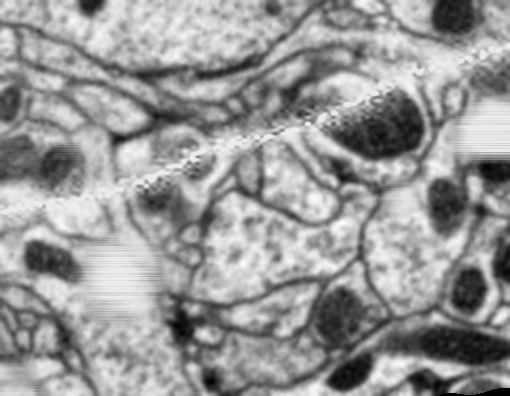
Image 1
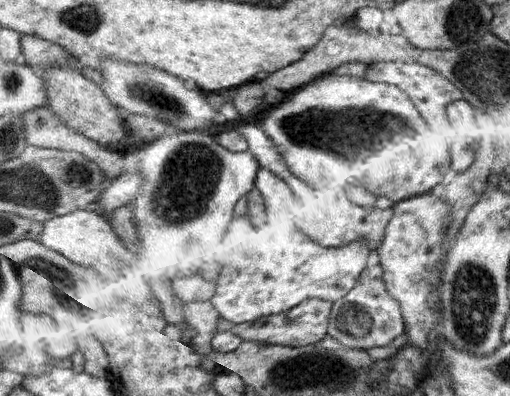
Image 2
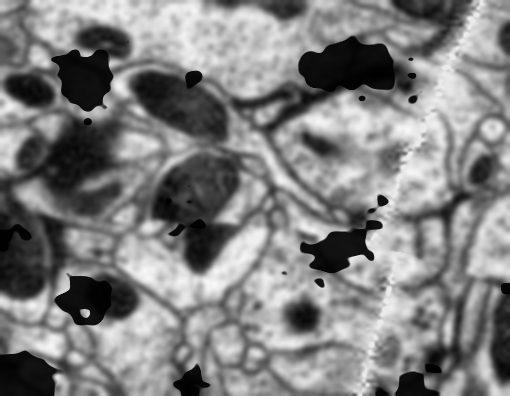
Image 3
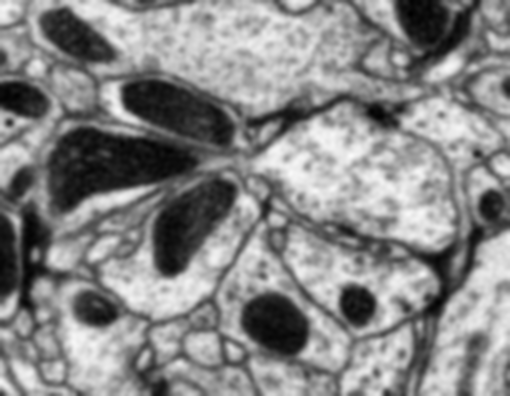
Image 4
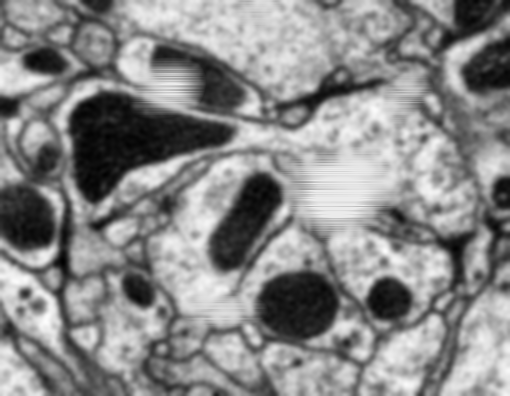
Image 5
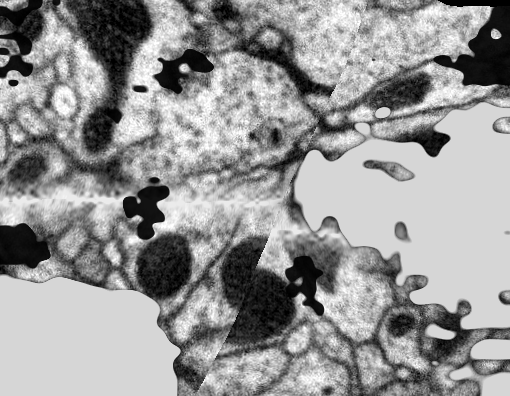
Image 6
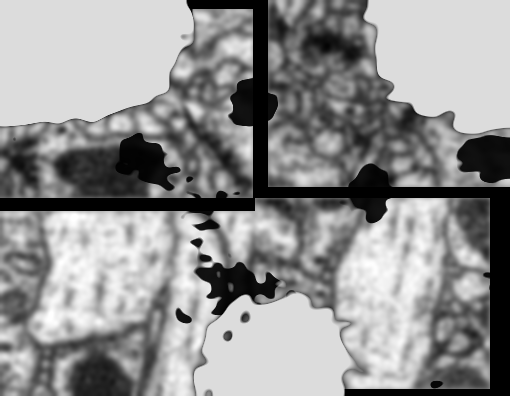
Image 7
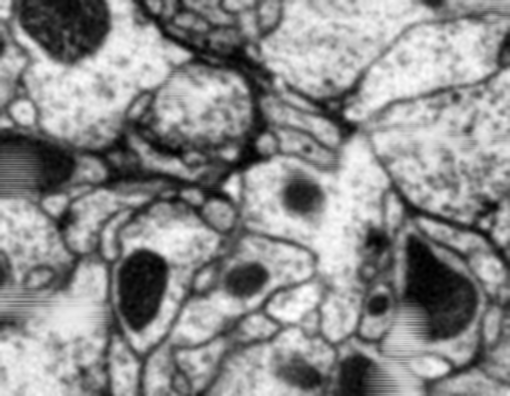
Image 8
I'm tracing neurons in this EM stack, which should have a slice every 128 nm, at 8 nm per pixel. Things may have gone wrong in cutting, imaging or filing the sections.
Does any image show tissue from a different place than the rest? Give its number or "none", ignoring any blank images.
7

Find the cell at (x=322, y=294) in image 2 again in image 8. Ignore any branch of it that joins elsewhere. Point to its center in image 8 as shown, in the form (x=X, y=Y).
(x=258, y=266)

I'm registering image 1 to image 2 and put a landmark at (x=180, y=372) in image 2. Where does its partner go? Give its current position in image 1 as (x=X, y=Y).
(x=125, y=336)

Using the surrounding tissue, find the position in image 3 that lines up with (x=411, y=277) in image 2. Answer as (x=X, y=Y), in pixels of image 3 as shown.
(x=460, y=295)

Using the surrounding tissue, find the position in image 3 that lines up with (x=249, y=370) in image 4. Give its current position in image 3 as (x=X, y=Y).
(x=265, y=371)

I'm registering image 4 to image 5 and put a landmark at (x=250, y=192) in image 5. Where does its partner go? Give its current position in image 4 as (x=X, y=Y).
(x=212, y=218)

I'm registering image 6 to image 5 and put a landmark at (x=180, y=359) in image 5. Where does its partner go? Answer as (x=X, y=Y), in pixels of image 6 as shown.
(x=365, y=377)

